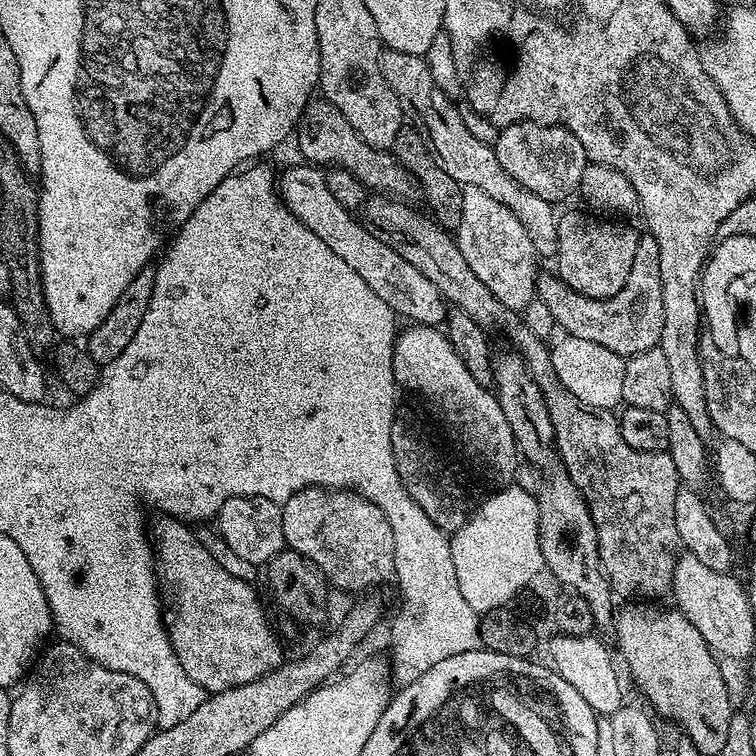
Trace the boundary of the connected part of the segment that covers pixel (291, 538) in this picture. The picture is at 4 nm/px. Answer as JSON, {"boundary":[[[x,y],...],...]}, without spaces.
{"boundary":[[[305,487],[281,505],[281,512],[285,545],[310,558],[333,587],[360,594],[395,577],[394,532],[389,519],[376,503],[360,493],[351,489]]]}

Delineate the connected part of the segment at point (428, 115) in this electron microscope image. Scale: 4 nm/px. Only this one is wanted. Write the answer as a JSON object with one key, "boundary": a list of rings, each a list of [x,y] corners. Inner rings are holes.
{"boundary":[[[384,48],[380,53],[380,69],[382,78],[386,78],[390,90],[394,90],[411,127],[417,128],[424,135],[424,139],[436,153],[436,160],[442,170],[446,170],[446,174],[450,174],[450,178],[454,178],[460,185],[478,186],[478,190],[490,194],[494,202],[502,202],[502,206],[509,208],[514,218],[522,222],[526,234],[530,234],[530,242],[534,242],[537,257],[555,257],[560,216],[552,209],[555,208],[553,201],[538,198],[538,194],[526,190],[526,186],[518,186],[518,182],[514,182],[514,178],[510,178],[506,170],[502,170],[502,162],[496,160],[495,147],[474,138],[466,130],[457,105],[441,88],[436,87],[427,59],[414,54],[402,54],[393,48]]]}

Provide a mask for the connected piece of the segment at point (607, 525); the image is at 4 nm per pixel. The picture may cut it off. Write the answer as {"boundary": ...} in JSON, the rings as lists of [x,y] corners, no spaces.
{"boundary":[[[372,194],[364,201],[362,223],[366,230],[370,230],[370,234],[374,234],[374,238],[386,242],[386,246],[390,246],[394,254],[402,254],[402,258],[406,258],[410,266],[422,270],[422,274],[426,274],[426,278],[430,278],[430,282],[438,286],[438,290],[452,308],[460,308],[466,314],[470,314],[470,318],[474,318],[474,322],[478,322],[478,326],[485,332],[489,334],[501,332],[512,343],[509,345],[519,352],[534,382],[538,382],[542,390],[546,410],[550,410],[550,422],[554,422],[556,451],[560,453],[560,462],[570,474],[574,486],[578,486],[590,510],[590,518],[594,518],[594,530],[598,534],[598,554],[604,573],[608,576],[608,583],[612,585],[613,593],[617,597],[628,596],[624,598],[635,598],[640,602],[656,602],[660,600],[659,596],[667,597],[672,590],[674,566],[678,559],[676,548],[681,547],[678,526],[674,526],[674,500],[680,493],[682,481],[678,470],[674,470],[674,462],[670,454],[634,450],[634,446],[629,446],[626,438],[622,438],[620,417],[613,409],[590,406],[574,398],[570,390],[563,388],[560,379],[554,374],[549,345],[534,334],[530,334],[521,313],[502,306],[502,302],[498,302],[498,298],[490,294],[490,289],[480,281],[478,274],[470,270],[470,262],[462,258],[462,250],[458,250],[455,239],[441,228],[431,215],[421,212],[415,212],[403,199],[393,198],[387,194]]]}

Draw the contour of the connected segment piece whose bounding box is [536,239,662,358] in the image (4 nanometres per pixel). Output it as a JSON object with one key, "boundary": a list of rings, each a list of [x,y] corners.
{"boundary":[[[649,239],[638,246],[634,254],[634,266],[630,266],[630,278],[626,278],[626,286],[618,290],[618,294],[611,296],[609,300],[599,300],[583,296],[575,292],[566,282],[562,282],[559,275],[537,275],[536,299],[546,302],[550,314],[554,314],[557,329],[563,330],[574,338],[587,338],[590,342],[598,342],[598,346],[606,346],[606,350],[614,350],[614,354],[623,356],[637,356],[646,350],[657,347],[662,334],[662,266],[658,266],[658,242]]]}

